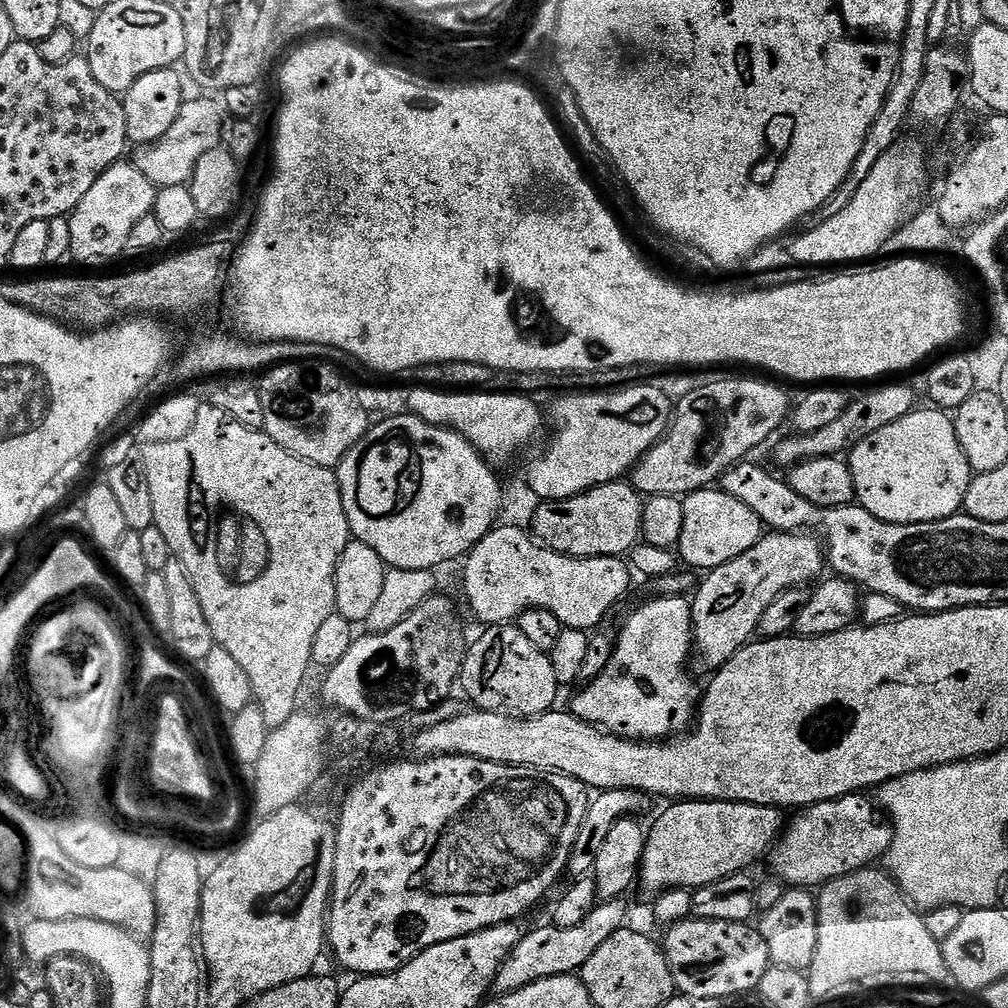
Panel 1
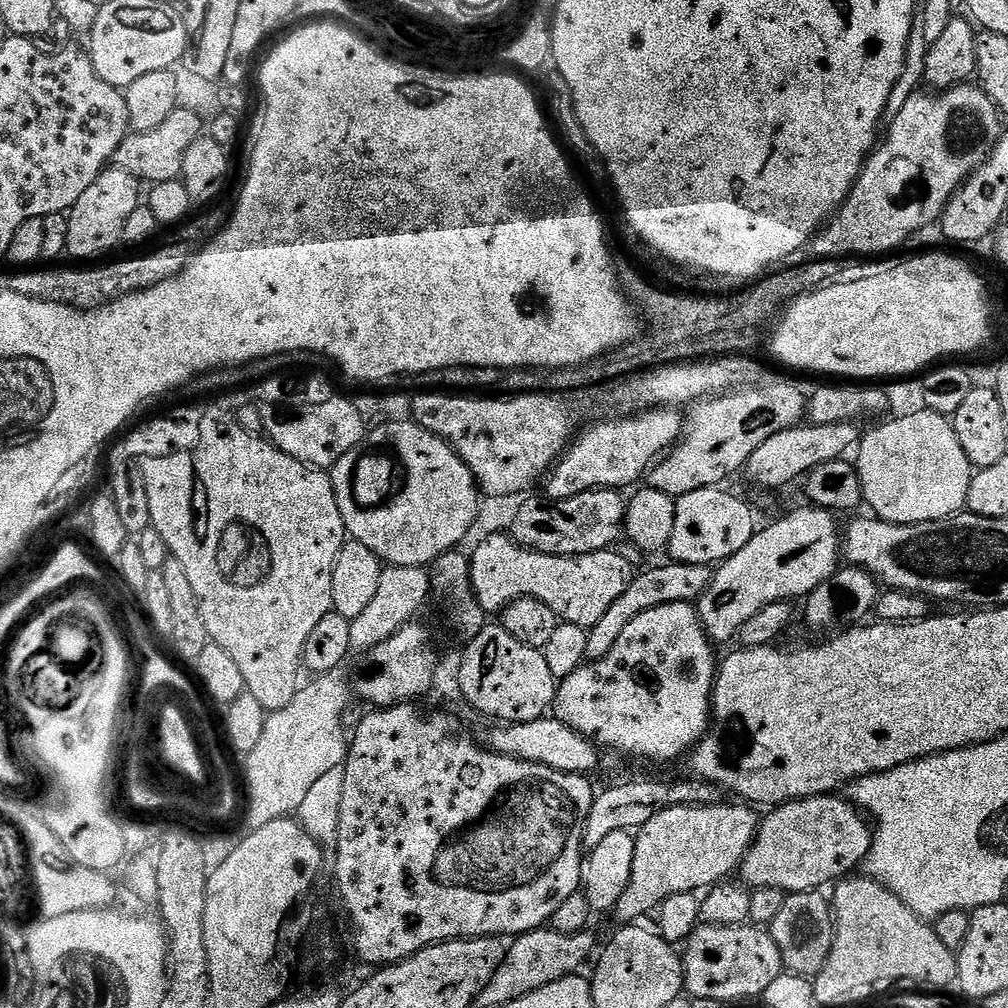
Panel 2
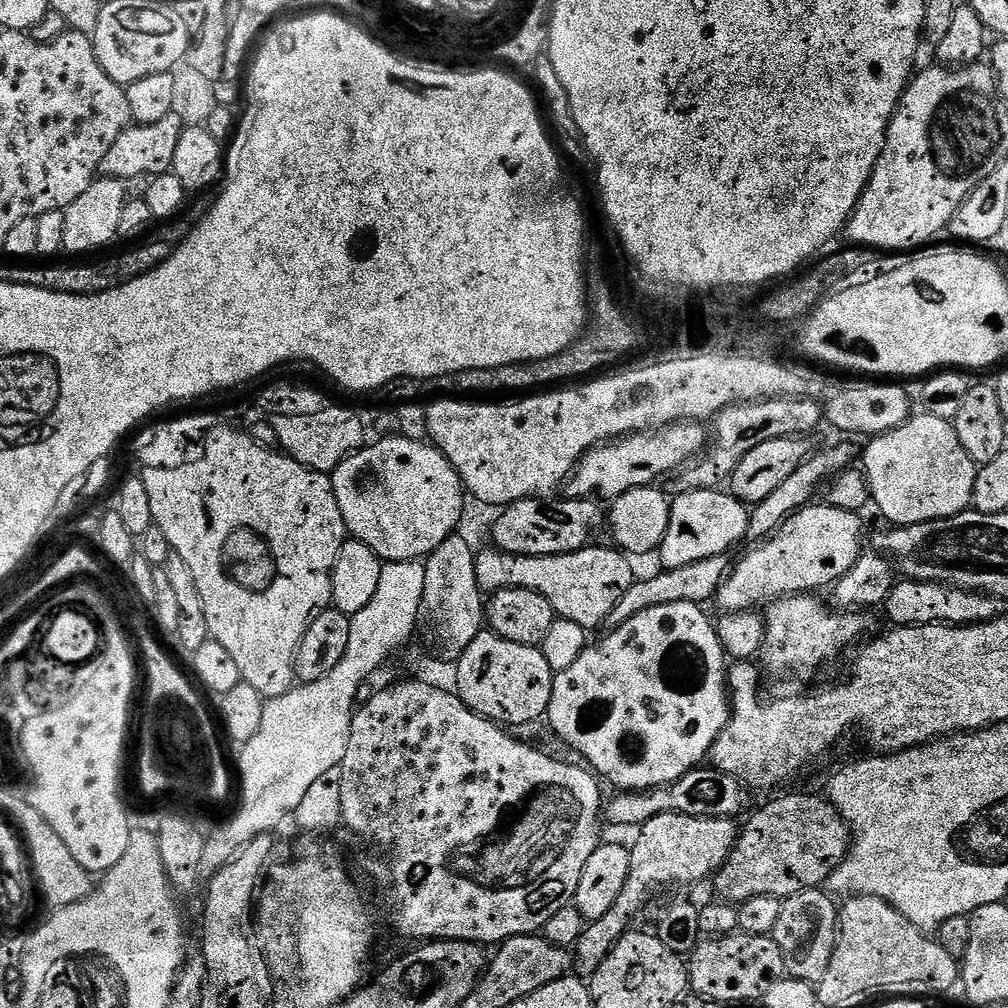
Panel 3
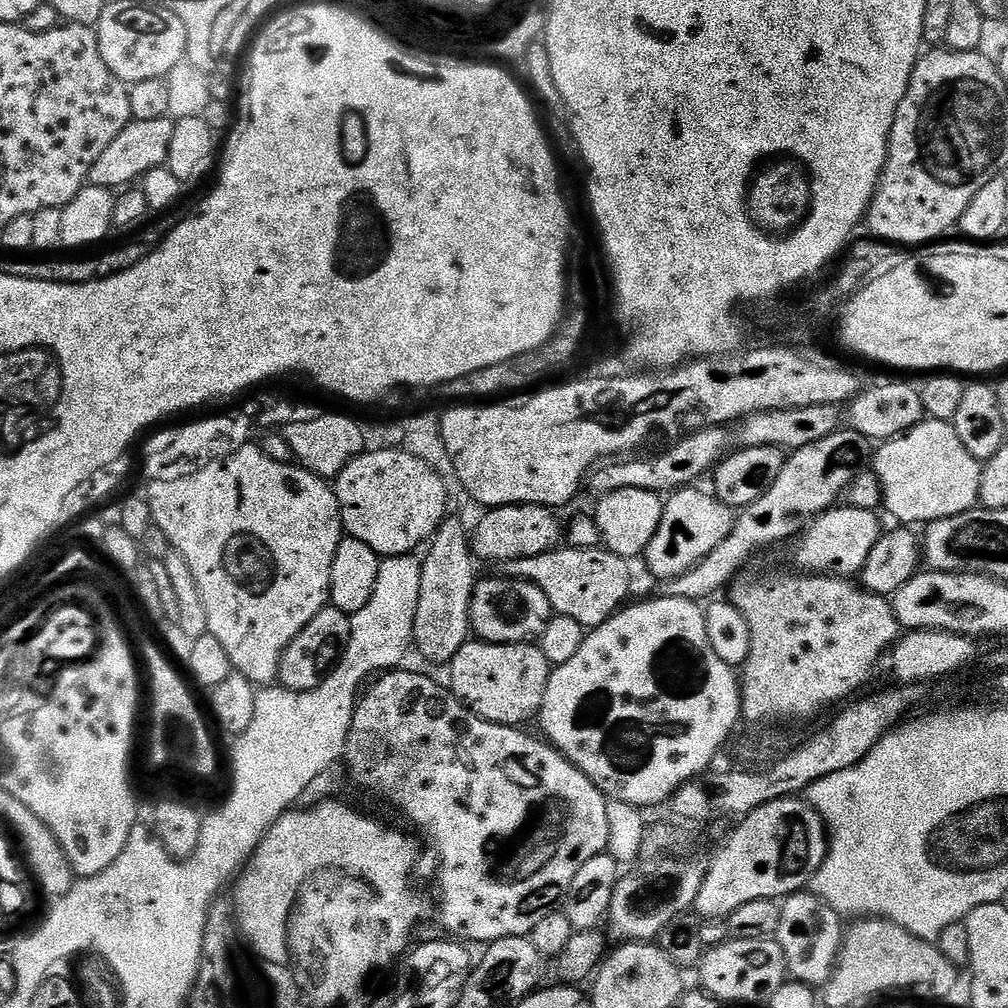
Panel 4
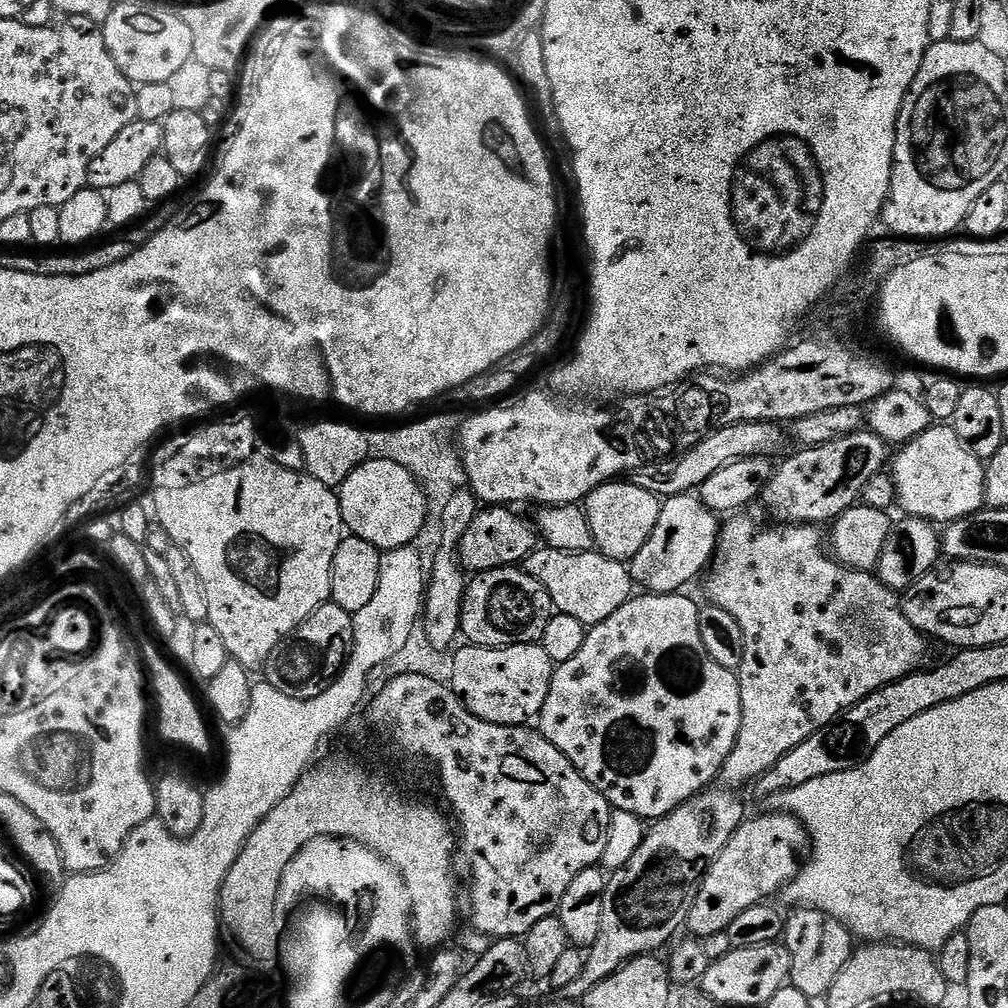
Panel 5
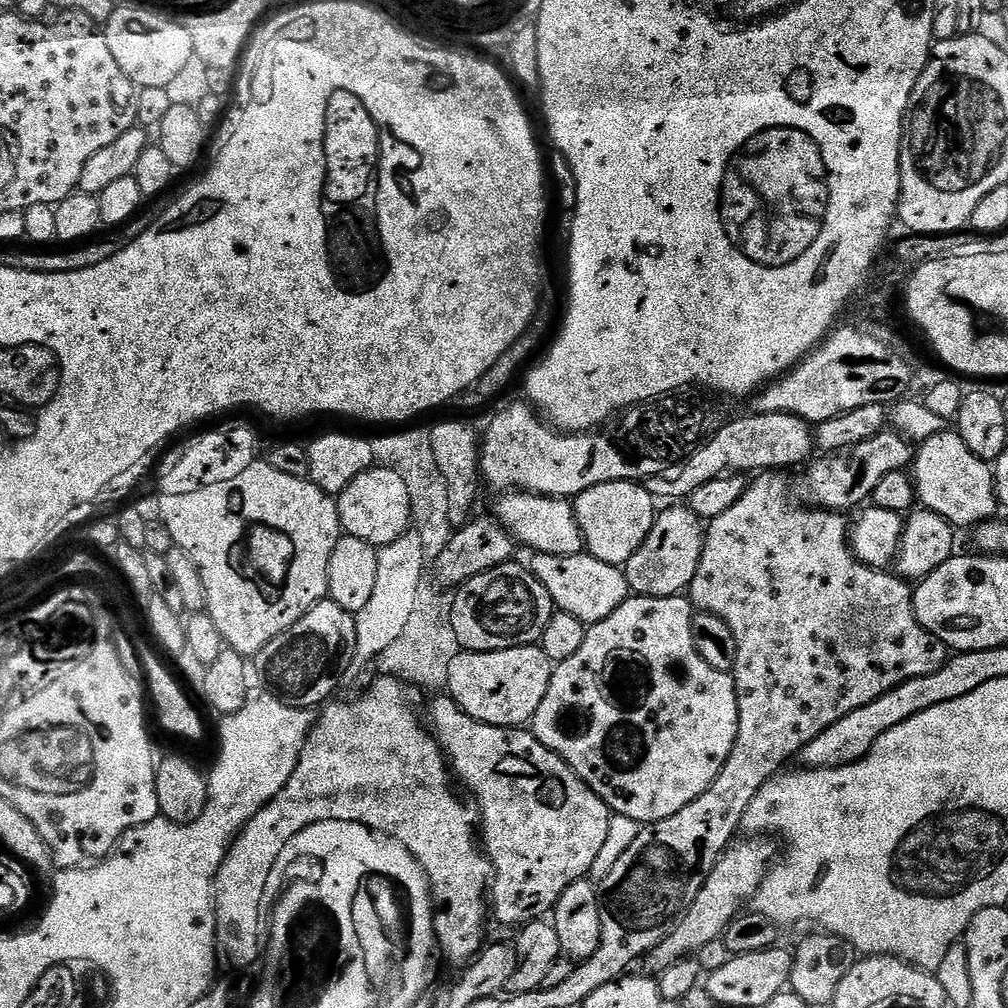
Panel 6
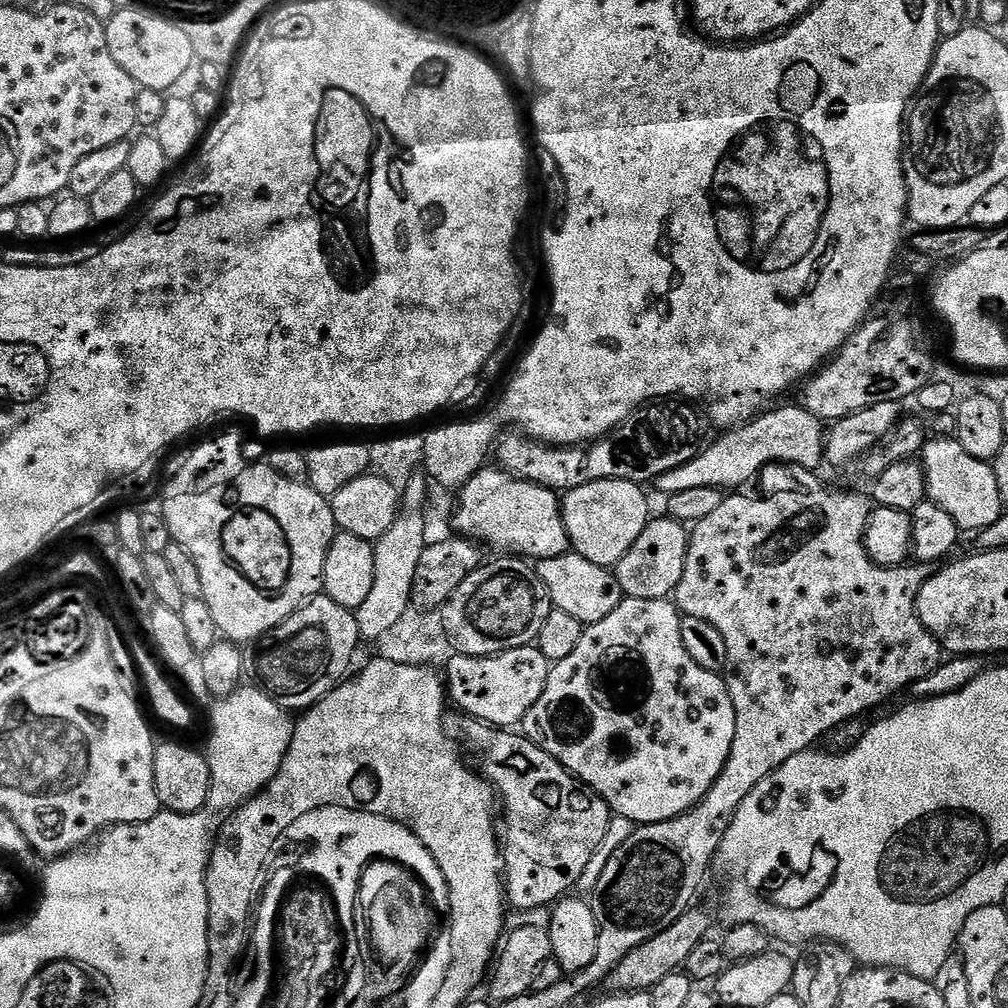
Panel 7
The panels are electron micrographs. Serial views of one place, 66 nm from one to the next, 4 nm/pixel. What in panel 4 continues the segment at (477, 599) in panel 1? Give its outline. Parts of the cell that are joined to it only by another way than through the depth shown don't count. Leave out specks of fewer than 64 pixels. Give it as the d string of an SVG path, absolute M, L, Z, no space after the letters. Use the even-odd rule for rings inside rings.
M561 546L553 548L551 552L538 554L534 558L511 561L507 565L507 575L538 586L538 590L542 590L542 594L546 594L546 598L550 598L550 606L555 615L574 618L574 622L578 622L586 630L591 630L609 620L615 612L625 607L626 601L629 599L629 597L627 598L628 591L632 588L632 568L628 564L631 563L625 557L614 554L603 546L599 548Z

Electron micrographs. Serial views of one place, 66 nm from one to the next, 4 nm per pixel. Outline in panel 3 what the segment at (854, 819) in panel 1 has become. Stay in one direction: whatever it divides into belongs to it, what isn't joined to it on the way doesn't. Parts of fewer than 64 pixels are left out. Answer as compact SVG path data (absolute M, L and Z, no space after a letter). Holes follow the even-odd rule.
M796 792L793 796L780 796L777 800L758 808L743 821L745 824L739 829L736 844L728 855L728 861L714 877L716 892L720 895L717 897L721 901L739 906L745 900L759 896L787 898L811 888L820 888L831 876L832 871L848 857L849 826L838 814L835 806L823 795L803 796L802 793Z

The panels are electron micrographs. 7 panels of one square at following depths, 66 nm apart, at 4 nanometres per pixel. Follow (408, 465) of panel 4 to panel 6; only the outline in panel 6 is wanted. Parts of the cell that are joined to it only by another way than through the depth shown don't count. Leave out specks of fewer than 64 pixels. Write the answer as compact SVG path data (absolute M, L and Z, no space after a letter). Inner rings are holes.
M373 466L358 474L358 478L354 478L354 482L350 482L350 486L346 486L346 490L340 492L336 500L336 509L340 515L340 527L347 535L362 538L362 542L370 542L379 550L409 531L414 520L414 493L394 470Z

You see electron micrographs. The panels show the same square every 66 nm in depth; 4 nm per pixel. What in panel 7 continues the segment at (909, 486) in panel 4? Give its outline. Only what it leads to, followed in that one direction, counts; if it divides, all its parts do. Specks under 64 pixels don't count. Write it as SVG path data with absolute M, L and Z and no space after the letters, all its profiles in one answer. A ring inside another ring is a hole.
M929 439L922 451L922 463L928 487L927 499L942 506L942 510L954 518L961 533L979 534L1005 515L1006 505L1002 502L1002 494L998 494L998 478L994 478L991 463L966 454L959 440Z

